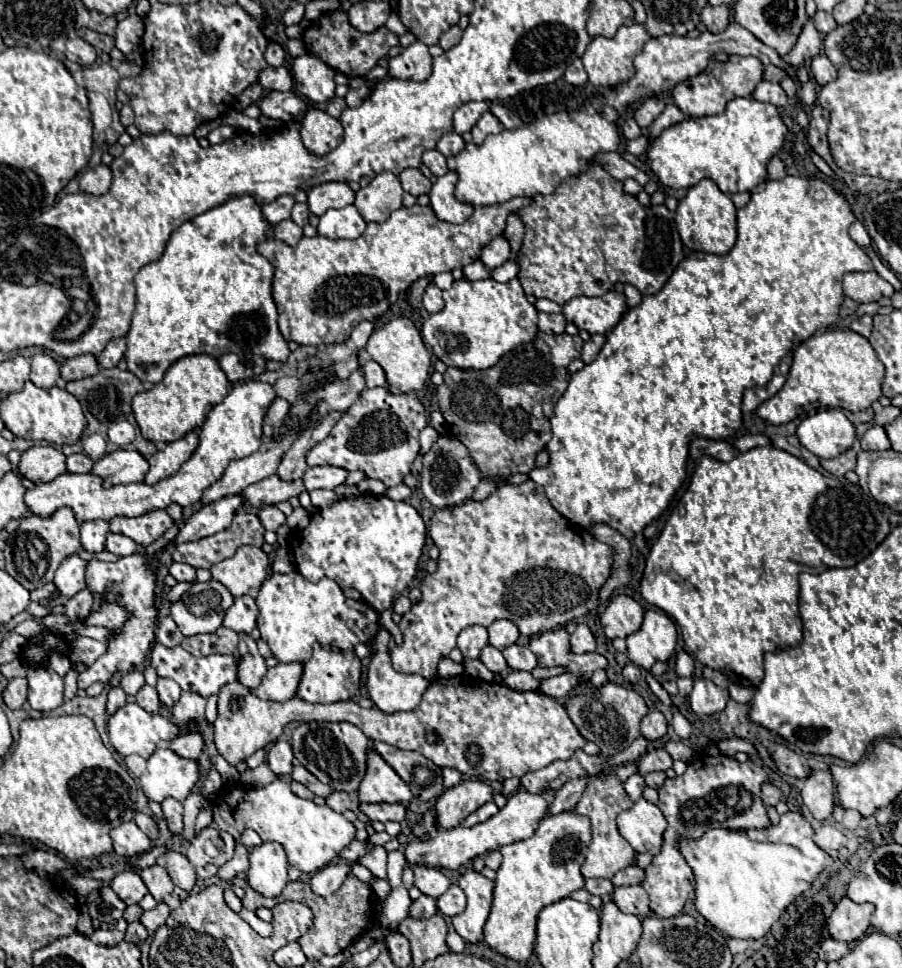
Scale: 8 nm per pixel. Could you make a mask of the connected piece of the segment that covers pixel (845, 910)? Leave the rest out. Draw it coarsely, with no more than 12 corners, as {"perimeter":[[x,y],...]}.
{"perimeter":[[848,897],[828,919],[836,941],[852,943],[870,925],[874,907]]}

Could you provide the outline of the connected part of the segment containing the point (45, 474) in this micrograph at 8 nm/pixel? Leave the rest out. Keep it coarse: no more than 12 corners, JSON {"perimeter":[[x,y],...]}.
{"perimeter":[[50,445],[24,451],[18,469],[36,485],[68,473],[66,455]]}

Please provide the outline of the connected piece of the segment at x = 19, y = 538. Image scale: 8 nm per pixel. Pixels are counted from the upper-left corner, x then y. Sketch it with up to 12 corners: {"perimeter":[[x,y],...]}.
{"perimeter":[[70,507],[26,515],[10,533],[6,571],[28,591],[80,549]]}

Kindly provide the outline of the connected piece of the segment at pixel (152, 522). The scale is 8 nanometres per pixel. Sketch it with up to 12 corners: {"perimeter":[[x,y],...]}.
{"perimeter":[[164,509],[108,521],[112,533],[148,547],[174,525]]}

